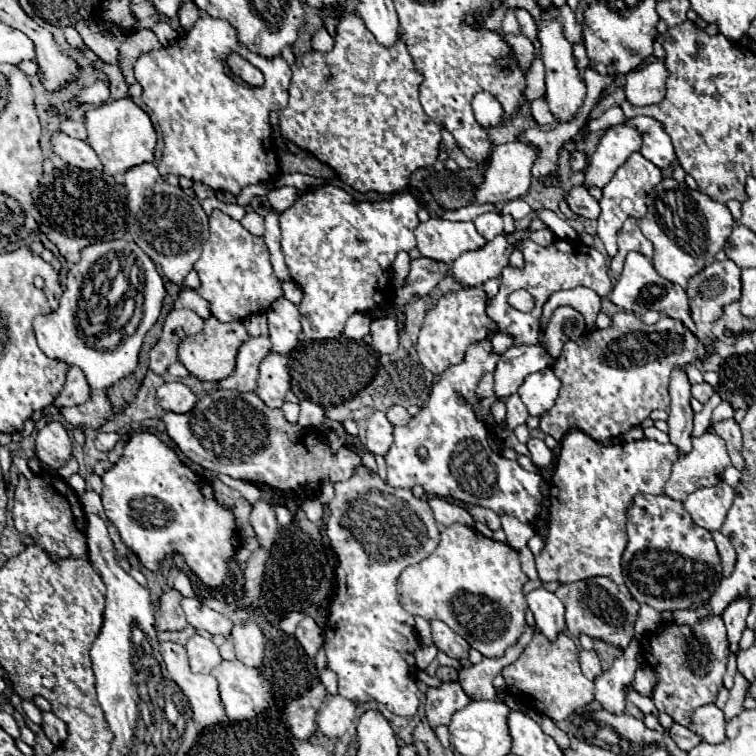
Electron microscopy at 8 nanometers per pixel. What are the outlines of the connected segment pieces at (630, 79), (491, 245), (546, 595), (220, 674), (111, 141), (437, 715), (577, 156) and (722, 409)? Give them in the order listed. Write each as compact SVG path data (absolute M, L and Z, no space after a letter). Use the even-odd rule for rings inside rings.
M646 62L640 70L626 76L626 100L636 106L660 104L666 94L668 70L664 62Z
M496 236L484 248L462 254L452 264L448 264L448 274L462 286L482 286L486 280L496 278L508 264L512 246L504 236Z
M546 588L532 590L530 594L526 594L526 600L528 608L534 614L536 626L542 630L542 634L548 636L548 640L554 640L566 628L562 600Z
M230 660L220 662L212 676L218 680L220 700L230 720L252 720L272 704L270 682L256 668Z
M130 98L106 102L98 108L90 108L84 114L84 124L88 132L88 146L98 154L102 162L102 170L110 176L124 174L132 166L140 166L144 162L154 160L154 146L156 146L156 132L150 122L150 116L138 108Z
M444 682L440 688L430 688L426 696L426 716L432 728L438 724L450 724L452 714L470 702L458 682Z
M572 150L570 152L570 166L572 166L572 170L574 172L584 172L584 168L586 168L586 162L588 158L586 158L586 152L584 150Z
M722 400L722 402L714 408L714 416L712 416L712 420L718 422L718 420L724 420L724 418L732 418L732 416L734 416L734 408L732 408L726 400Z

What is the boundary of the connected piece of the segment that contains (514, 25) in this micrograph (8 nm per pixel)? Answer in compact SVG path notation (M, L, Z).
M509 9L505 14L501 24L501 31L506 34L521 34L515 9Z

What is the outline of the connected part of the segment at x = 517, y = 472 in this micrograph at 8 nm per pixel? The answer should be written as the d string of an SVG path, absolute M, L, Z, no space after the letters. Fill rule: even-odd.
M490 340L474 344L466 350L464 362L450 366L440 380L434 384L428 404L414 416L406 426L394 428L394 444L388 450L388 484L396 488L412 488L420 484L426 494L454 498L464 504L480 504L496 514L512 514L524 524L532 524L540 512L542 492L540 482L544 480L536 472L526 472L514 460L504 460L494 454L486 442L486 426L476 420L472 404L476 402L474 390L482 374L492 372L498 354L492 354ZM456 396L464 396L468 402L458 404ZM426 448L428 456L422 460L418 450Z

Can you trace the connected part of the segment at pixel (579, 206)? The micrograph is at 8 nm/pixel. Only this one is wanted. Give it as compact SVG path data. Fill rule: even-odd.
M584 186L572 188L566 196L566 202L568 202L570 210L578 216L584 216L584 218L598 218L600 216L598 202L590 196L590 192Z

